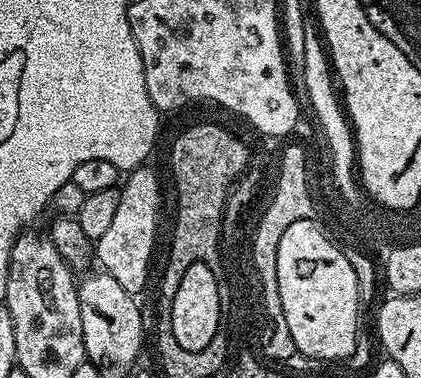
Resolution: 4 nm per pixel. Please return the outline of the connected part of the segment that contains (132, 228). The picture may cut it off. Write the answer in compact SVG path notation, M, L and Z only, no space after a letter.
M150 167L128 170L120 186L119 208L111 228L103 239L95 242L96 260L101 260L100 268L123 287L123 291L137 295L149 281L149 260L153 257L153 244L157 241L157 216L161 213L161 181Z

